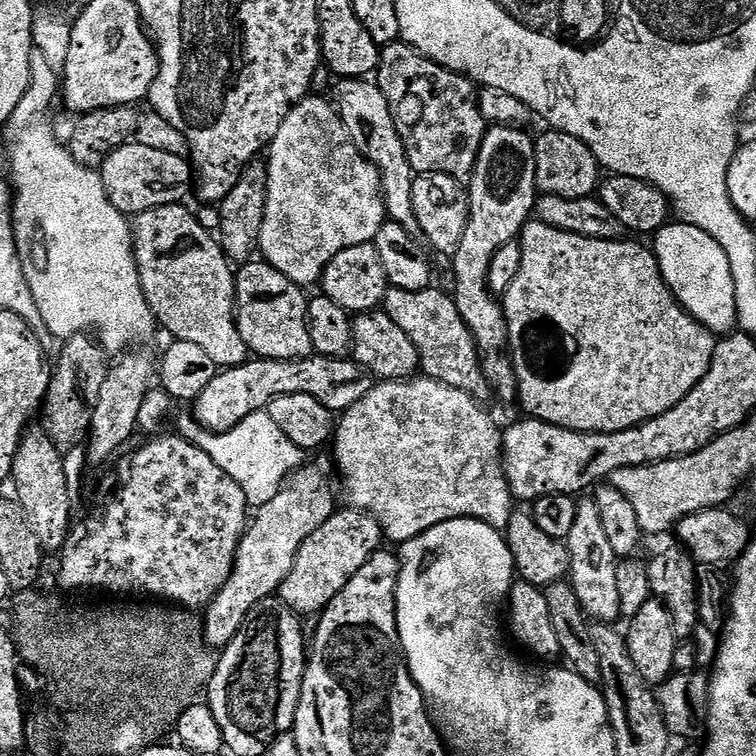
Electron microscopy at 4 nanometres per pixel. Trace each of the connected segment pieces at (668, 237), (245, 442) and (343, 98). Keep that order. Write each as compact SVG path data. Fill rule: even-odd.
M669 222L655 233L654 251L656 261L660 263L660 272L668 284L669 290L676 296L677 302L686 309L704 327L713 334L728 334L737 327L736 299L734 298L734 274L730 274L730 258L726 258L726 250L706 234L706 230L698 230L698 226L683 222Z
M266 410L251 412L249 416L242 418L242 422L238 422L238 426L225 432L212 432L209 428L203 428L196 421L195 415L188 414L177 418L175 431L210 454L215 464L226 470L226 474L230 474L230 478L234 478L238 486L242 486L242 494L246 494L249 505L256 510L266 506L266 502L270 502L270 498L278 494L285 478L304 462L303 451L291 442Z
M344 78L339 81L334 95L337 112L346 126L352 144L380 171L380 185L384 195L384 210L391 223L402 226L407 232L419 233L418 218L414 214L414 182L416 176L406 158L402 138L394 126L386 94L379 84L368 78Z

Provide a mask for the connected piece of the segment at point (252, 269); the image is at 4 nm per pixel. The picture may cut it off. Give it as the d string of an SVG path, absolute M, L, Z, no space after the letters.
M249 262L239 265L236 277L236 329L240 331L242 342L246 342L249 353L255 354L257 357L266 360L301 360L304 356L313 355L312 343L310 342L310 330L308 329L308 302L309 297L304 296L305 289L301 285L295 284L290 278L286 278L286 274L282 274L274 266L270 266L266 262Z

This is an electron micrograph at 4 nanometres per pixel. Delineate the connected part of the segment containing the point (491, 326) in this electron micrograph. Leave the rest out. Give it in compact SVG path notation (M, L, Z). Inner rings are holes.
M497 124L489 127L482 138L482 146L478 150L476 169L470 177L468 194L468 221L462 234L462 242L458 242L456 255L451 257L452 272L456 275L456 292L454 299L458 306L458 314L462 314L462 322L470 330L476 348L480 352L480 369L488 383L491 395L497 396L504 404L515 405L518 400L518 382L512 369L512 361L508 355L508 327L504 321L504 309L497 297L488 291L488 275L490 274L490 258L506 246L506 242L517 239L525 224L533 219L538 199L534 182L534 146L535 139L527 136L525 129L510 124Z

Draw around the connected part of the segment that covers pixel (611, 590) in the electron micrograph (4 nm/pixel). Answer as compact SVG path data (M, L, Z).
M584 499L577 503L574 526L571 527L566 541L570 554L568 567L570 583L576 591L580 607L584 609L585 617L596 622L616 622L621 619L618 574L616 573L618 557L614 554L614 550L610 550L610 541L606 539L606 534L602 531L602 518L598 518L598 506L595 499Z

